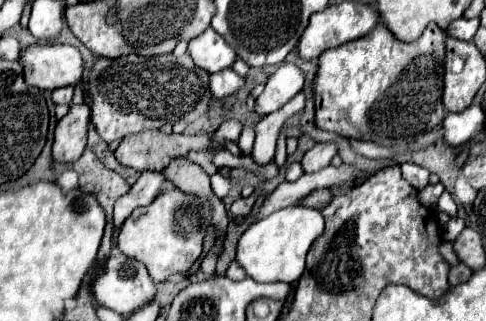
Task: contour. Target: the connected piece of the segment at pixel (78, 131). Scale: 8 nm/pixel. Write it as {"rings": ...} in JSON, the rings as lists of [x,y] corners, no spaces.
{"rings":[[[73,104],[69,114],[57,122],[53,158],[61,164],[75,162],[87,144],[87,128],[91,120],[91,110],[87,104]]]}

